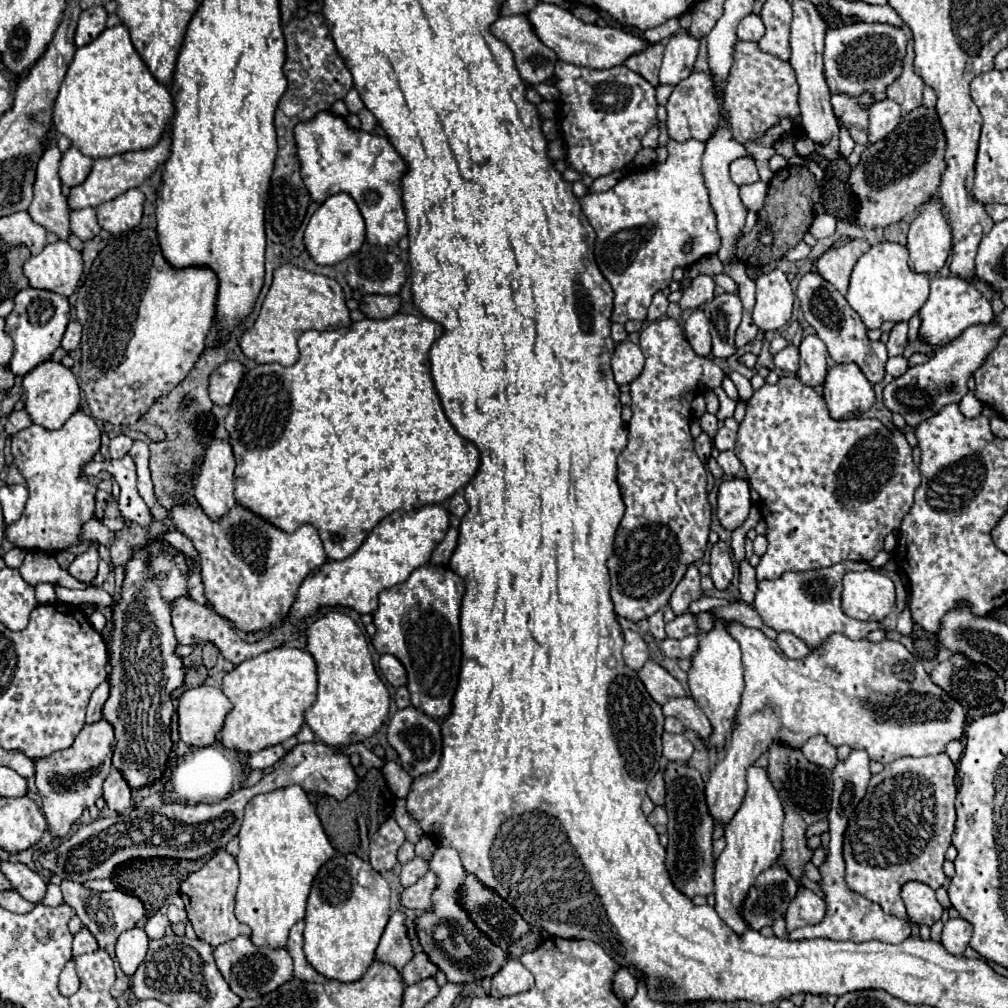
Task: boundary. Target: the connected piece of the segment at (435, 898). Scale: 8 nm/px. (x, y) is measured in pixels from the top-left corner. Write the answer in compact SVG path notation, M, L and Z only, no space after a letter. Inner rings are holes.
M438 847L430 861L430 871L434 871L438 879L436 889L432 891L432 909L414 919L416 935L424 953L446 975L448 983L466 985L482 981L486 977L494 977L510 959L510 955L502 951L498 945L492 945L492 941L488 941L488 937L484 937L484 933L480 933L480 929L472 925L472 919L468 917L468 913L464 913L464 907L458 903L460 885L466 877L458 851L452 847Z

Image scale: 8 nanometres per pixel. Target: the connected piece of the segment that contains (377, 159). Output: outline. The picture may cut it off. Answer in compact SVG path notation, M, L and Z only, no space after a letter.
M320 111L310 121L302 121L294 127L294 139L302 181L316 203L324 203L328 195L348 193L364 215L366 241L370 245L394 247L408 235L400 187L406 163L388 137L352 129L344 117L332 111Z

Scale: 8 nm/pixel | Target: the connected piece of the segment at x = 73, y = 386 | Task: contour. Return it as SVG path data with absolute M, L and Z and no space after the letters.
M46 359L28 371L22 377L22 389L26 395L26 411L30 413L32 421L46 427L46 429L60 429L64 421L78 409L80 405L80 389L72 369L64 367L60 361Z

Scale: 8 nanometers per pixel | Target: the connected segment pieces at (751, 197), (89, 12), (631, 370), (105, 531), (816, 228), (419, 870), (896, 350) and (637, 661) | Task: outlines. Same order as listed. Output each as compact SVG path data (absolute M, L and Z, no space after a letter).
M760 181L760 185L744 185L744 187L740 187L740 199L744 201L746 209L752 209L758 213L764 205L766 191L768 191L768 185L762 181Z
M102 5L84 9L78 19L78 29L76 29L76 47L82 47L90 41L94 41L104 29L106 29L106 9Z
M622 341L616 345L612 355L612 373L618 385L632 383L644 369L644 355L632 341Z
M90 519L90 521L86 521L82 525L80 539L84 539L84 541L98 541L98 543L110 547L110 543L114 539L114 533L108 527L104 527L98 519Z
M822 213L822 215L816 215L812 227L810 227L810 233L814 239L824 239L824 237L830 237L832 233L836 231L836 219L828 213Z
M414 857L412 861L404 863L402 871L400 871L400 883L402 883L402 887L414 885L426 871L428 871L428 863L424 859L420 859L420 857Z
M900 321L892 327L890 331L890 339L886 343L888 347L888 355L894 357L894 355L902 355L904 353L904 345L906 345L906 333L908 333L908 323L906 321Z
M626 629L624 631L624 661L628 667L632 667L634 671L638 671L646 661L648 661L648 645L644 643L644 639L636 633Z

